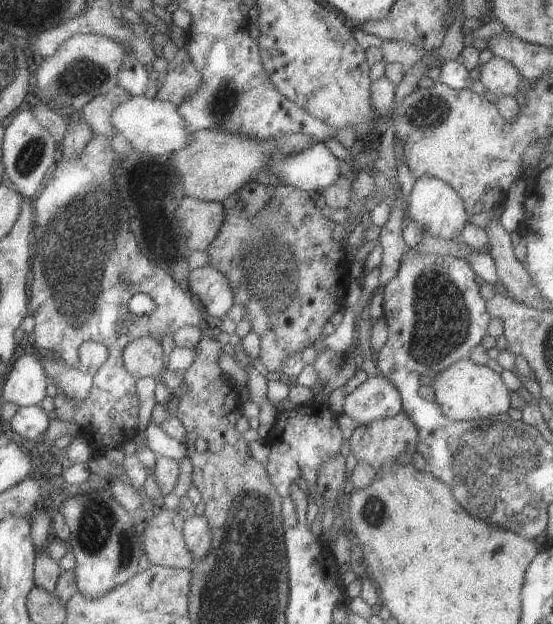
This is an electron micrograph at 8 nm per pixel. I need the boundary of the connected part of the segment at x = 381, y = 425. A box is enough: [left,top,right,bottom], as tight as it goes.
[348,411,418,471]

